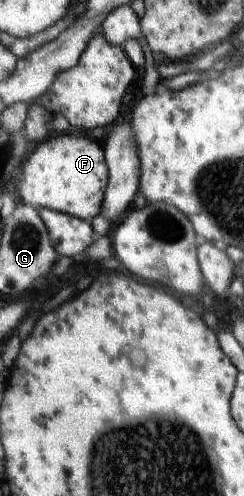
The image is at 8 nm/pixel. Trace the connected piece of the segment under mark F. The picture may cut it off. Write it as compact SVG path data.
M52 134L46 142L41 142L40 146L26 158L22 170L22 180L20 183L20 198L24 205L32 205L35 208L50 209L64 214L81 218L92 223L92 219L103 210L103 200L105 188L109 181L109 170L106 164L105 154L102 147L97 144L93 137L76 137L64 134L59 136Z

